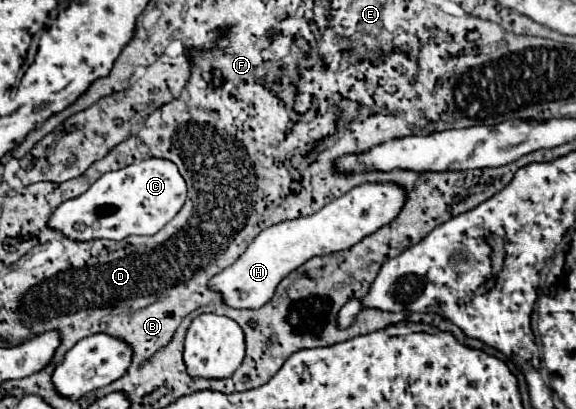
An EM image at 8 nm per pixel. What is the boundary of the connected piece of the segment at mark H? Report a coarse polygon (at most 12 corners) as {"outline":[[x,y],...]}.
{"outline":[[359,184],[311,216],[265,228],[213,278],[233,308],[261,308],[315,256],[399,216],[407,190]]}

